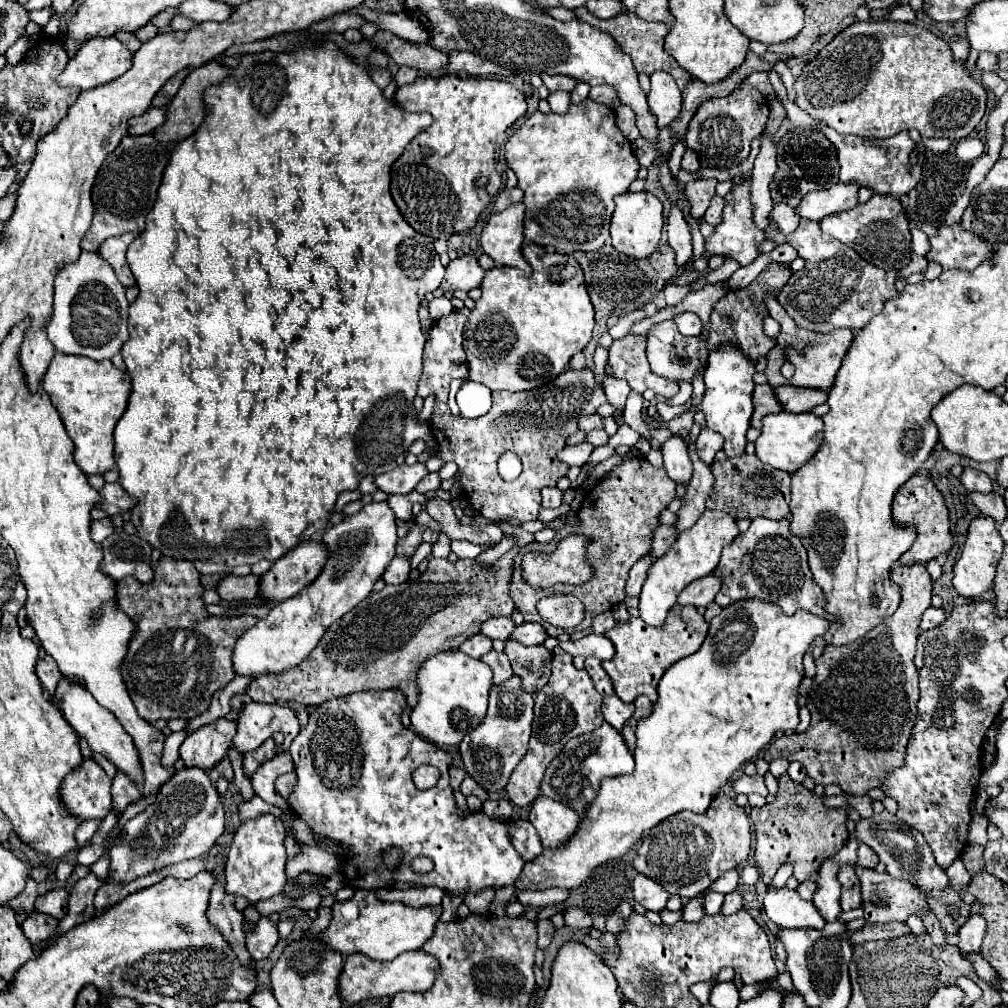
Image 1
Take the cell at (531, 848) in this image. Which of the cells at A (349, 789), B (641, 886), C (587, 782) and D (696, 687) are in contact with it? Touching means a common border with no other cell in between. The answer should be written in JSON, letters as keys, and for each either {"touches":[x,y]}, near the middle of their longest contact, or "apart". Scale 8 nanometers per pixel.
{"A":{"touches":[515,847]},"B":"apart","C":"apart","D":{"touches":[535,857]}}

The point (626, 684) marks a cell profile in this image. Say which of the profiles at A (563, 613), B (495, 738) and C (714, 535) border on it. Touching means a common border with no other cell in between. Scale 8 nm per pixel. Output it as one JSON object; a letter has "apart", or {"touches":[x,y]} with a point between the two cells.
{"A":"apart","B":"apart","C":{"touches":[655,625]}}

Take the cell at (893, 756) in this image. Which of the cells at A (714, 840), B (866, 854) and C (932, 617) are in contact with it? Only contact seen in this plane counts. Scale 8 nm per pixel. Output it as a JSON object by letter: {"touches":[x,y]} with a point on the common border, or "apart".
{"A":"apart","B":"apart","C":{"touches":[922,616]}}

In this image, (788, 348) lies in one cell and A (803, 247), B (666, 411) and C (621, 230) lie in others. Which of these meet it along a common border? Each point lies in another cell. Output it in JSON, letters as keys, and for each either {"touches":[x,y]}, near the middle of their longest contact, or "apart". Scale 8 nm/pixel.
{"A":{"touches":[806,328]},"B":"apart","C":"apart"}

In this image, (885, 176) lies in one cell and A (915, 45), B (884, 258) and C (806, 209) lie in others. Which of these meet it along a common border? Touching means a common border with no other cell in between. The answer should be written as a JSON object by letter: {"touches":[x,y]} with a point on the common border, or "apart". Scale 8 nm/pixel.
{"A":{"touches":[865,137]},"B":{"touches":[887,194]},"C":{"touches":[850,183]}}

